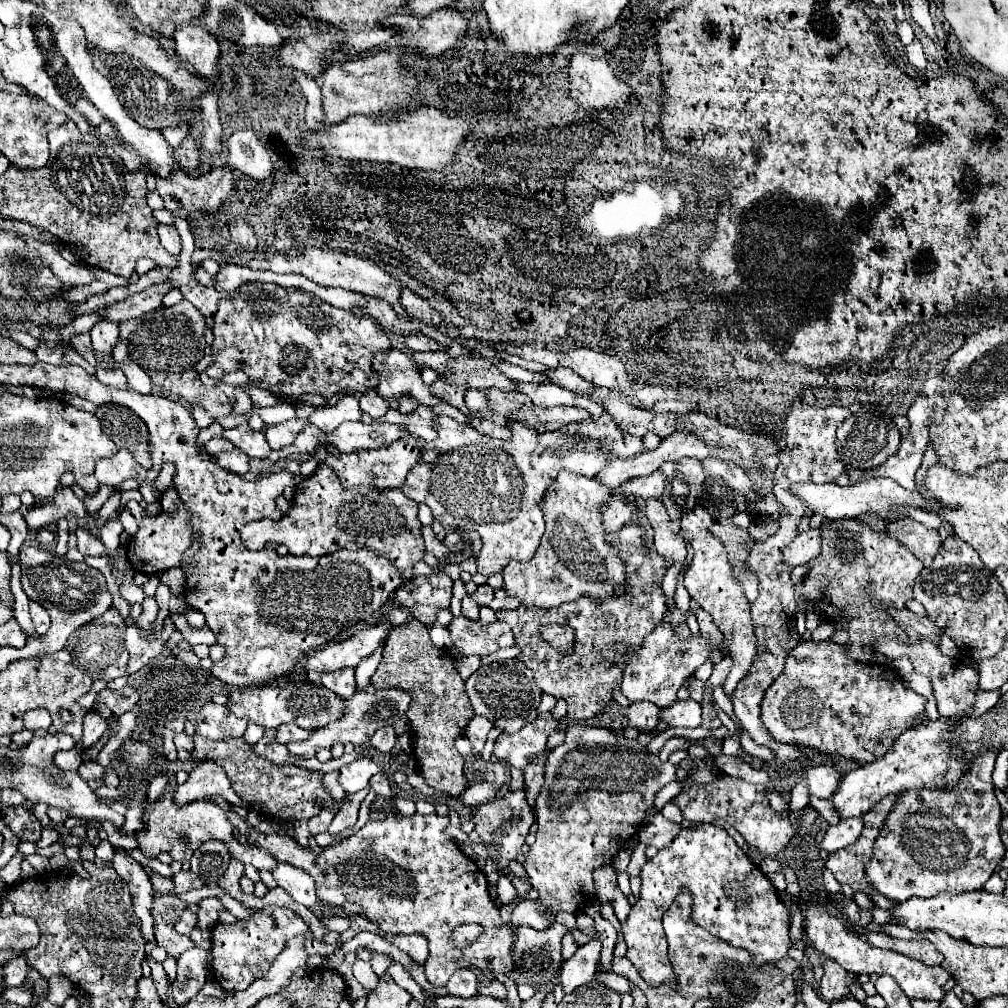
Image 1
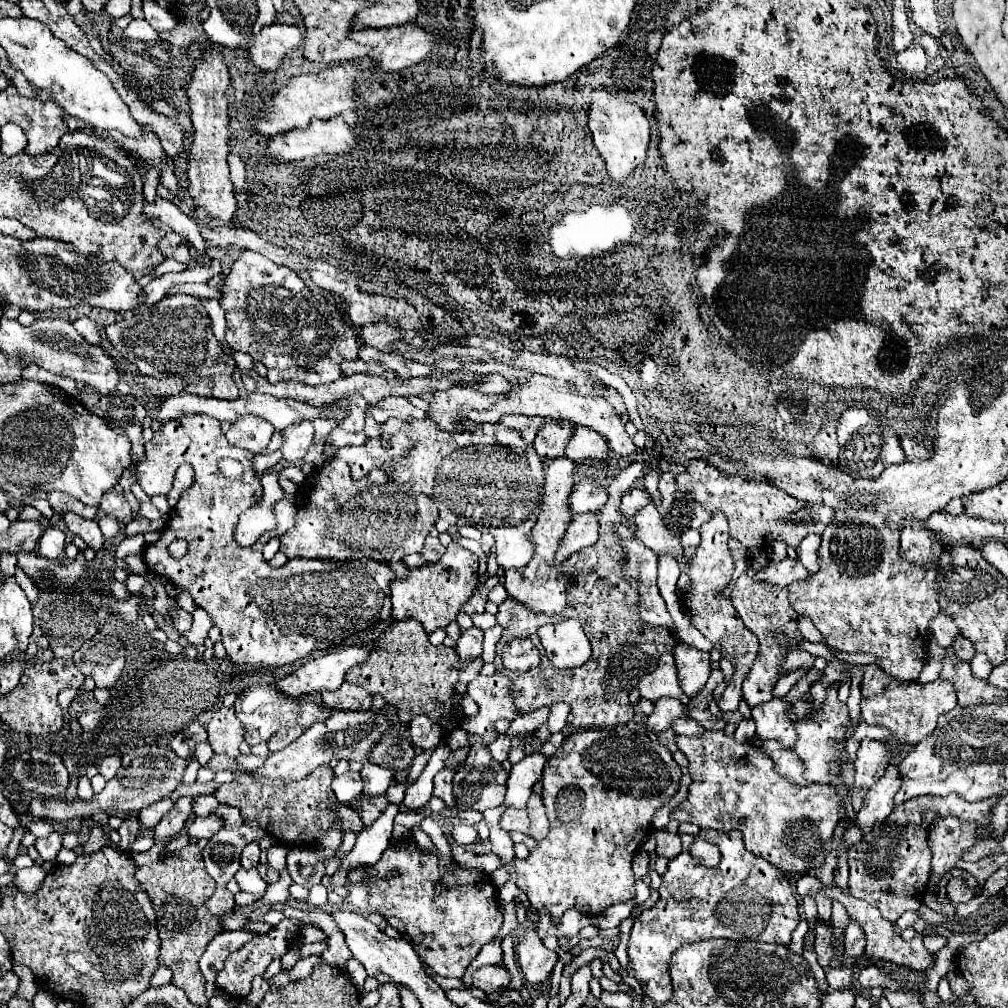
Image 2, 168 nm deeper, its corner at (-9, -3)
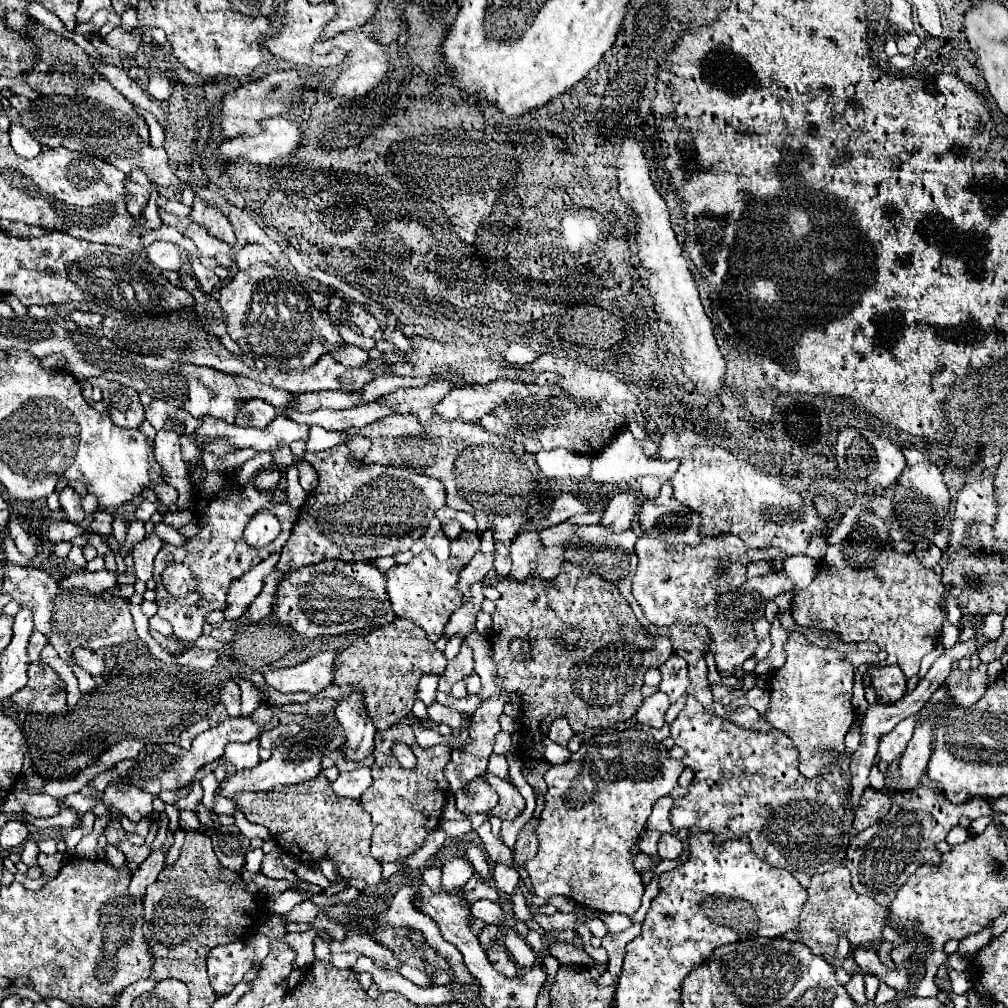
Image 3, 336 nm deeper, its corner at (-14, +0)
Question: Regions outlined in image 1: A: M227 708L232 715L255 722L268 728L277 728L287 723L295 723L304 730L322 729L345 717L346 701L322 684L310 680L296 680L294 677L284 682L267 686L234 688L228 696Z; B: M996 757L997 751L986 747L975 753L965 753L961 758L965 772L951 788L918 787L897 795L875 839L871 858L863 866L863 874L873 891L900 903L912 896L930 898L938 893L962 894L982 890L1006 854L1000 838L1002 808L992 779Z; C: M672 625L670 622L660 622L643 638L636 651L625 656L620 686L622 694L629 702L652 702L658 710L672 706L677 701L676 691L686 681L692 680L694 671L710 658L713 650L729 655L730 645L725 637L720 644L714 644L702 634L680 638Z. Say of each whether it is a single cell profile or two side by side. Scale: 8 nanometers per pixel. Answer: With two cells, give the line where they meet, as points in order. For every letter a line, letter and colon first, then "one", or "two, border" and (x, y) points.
A: one
B: one
C: one

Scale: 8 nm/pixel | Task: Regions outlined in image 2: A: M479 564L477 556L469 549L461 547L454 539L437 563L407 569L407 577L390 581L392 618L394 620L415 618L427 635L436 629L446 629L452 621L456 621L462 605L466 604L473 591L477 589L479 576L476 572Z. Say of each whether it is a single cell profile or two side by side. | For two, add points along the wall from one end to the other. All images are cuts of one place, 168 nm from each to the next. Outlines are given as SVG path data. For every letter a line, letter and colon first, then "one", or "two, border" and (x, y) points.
A: one

